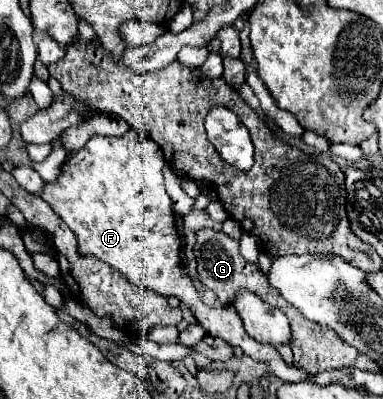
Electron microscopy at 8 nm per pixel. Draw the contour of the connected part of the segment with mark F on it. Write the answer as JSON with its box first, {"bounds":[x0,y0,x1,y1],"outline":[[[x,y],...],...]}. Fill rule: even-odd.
{"bounds":[37,128,313,382],"outline":[[[133,128],[123,136],[91,136],[83,148],[67,154],[59,178],[55,182],[45,182],[37,196],[43,198],[73,230],[81,254],[107,262],[137,286],[155,290],[161,296],[179,298],[189,306],[207,334],[223,338],[231,346],[239,346],[247,356],[265,362],[283,382],[311,378],[313,374],[289,366],[275,348],[253,342],[253,338],[245,334],[243,322],[233,306],[209,308],[199,300],[179,256],[183,244],[175,224],[173,202],[165,192],[163,166],[165,158],[161,148],[153,140],[139,142],[137,130]]]}

